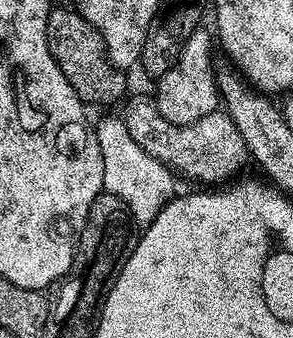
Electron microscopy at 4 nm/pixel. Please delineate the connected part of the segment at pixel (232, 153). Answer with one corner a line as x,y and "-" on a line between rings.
130,94
124,100
123,118
127,125
127,133
135,137
135,142
151,157
155,157
170,171
178,176
186,175
189,179
199,179
200,184
213,185
216,179
225,179
228,175
236,176
245,159
250,158
249,149
243,139
243,133
235,129
235,121
225,114
224,110
212,111
207,117
201,117
191,125
175,125
163,117
157,108
156,98
149,95

